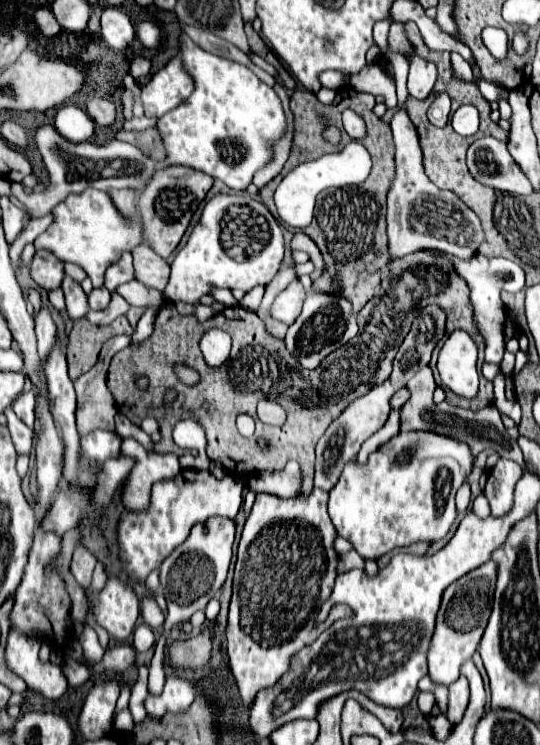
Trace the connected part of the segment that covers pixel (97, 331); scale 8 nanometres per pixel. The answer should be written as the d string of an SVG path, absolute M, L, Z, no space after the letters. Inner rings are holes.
M119 317L107 327L93 327L85 319L75 321L69 333L69 377L75 381L81 373L87 373L107 339L113 335L131 335L133 327L127 319Z

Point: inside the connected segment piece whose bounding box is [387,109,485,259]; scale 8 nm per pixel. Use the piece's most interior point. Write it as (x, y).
(420, 216)

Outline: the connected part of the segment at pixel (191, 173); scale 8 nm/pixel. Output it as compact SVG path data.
M169 165L169 167L159 169L153 181L143 189L141 199L139 199L141 219L145 227L145 243L149 243L161 257L167 259L179 245L181 237L185 235L191 223L193 213L197 211L199 203L207 197L211 187L213 187L213 177L193 167Z

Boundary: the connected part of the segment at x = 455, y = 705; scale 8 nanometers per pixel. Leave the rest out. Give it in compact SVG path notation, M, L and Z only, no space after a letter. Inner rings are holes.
M461 675L455 683L448 686L447 718L453 726L461 723L463 713L467 709L467 701L469 701L469 685L467 679Z

